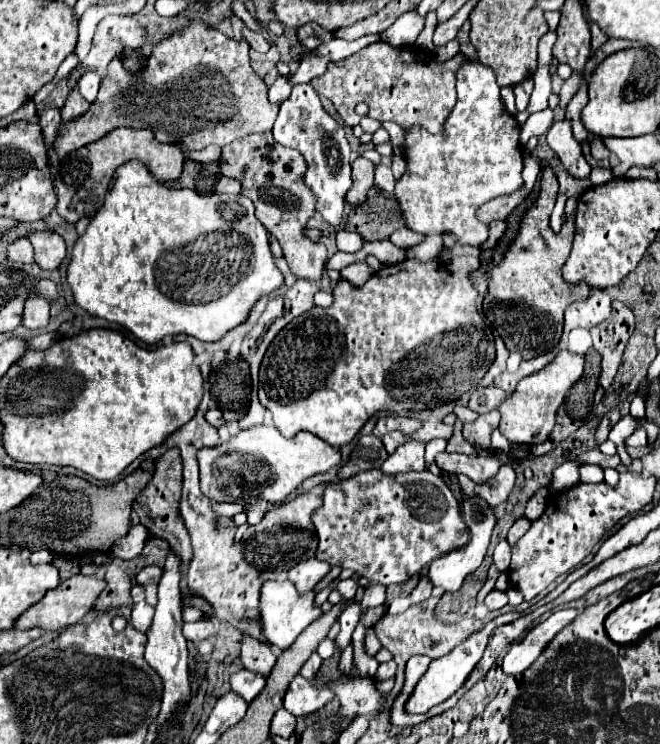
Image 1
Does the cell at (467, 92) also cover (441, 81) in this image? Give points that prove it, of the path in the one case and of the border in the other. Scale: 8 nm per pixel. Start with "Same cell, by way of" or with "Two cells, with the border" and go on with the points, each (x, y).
Two cells, with the border (443, 125), (444, 121), (448, 118), (450, 111), (452, 111), (454, 105), (456, 104), (456, 73), (458, 72), (460, 65), (467, 61), (467, 58)

